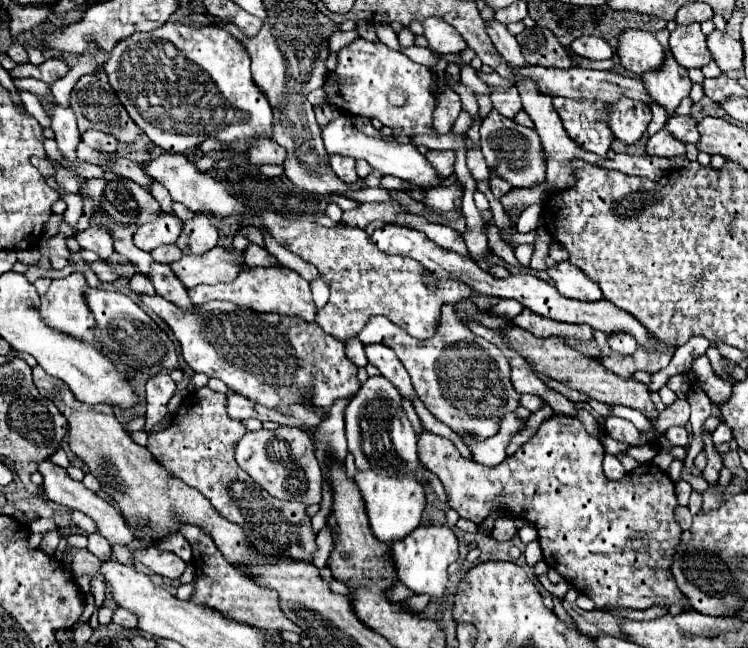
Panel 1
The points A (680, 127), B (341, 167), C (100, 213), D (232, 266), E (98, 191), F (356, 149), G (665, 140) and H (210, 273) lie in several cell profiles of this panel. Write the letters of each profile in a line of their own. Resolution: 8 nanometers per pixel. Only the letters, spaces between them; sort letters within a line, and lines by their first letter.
A
B
C E
D H
F
G

